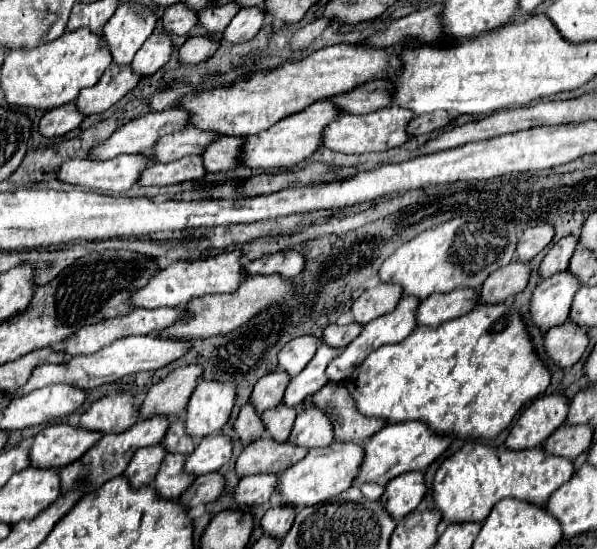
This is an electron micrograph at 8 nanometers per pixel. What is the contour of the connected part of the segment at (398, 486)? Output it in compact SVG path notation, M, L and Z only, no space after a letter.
M411 471L391 479L379 501L393 519L401 519L421 503L425 491L427 489L423 483L423 473Z

